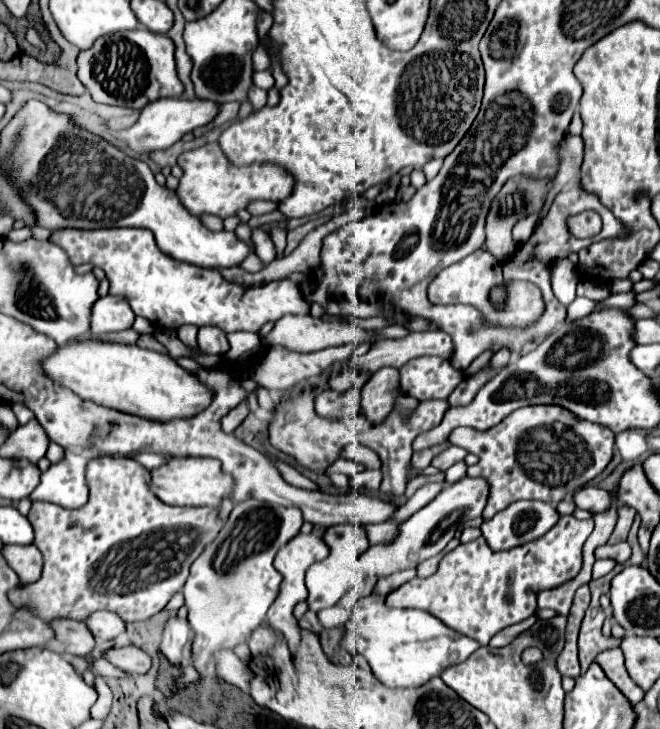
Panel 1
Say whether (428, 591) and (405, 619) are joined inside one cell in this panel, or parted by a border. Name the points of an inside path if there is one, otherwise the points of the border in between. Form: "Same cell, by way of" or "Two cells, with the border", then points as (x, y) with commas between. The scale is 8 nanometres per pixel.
Two cells, with the border (384, 597), (385, 606), (388, 609), (426, 610), (433, 614), (433, 616), (440, 618), (443, 624), (463, 635)

